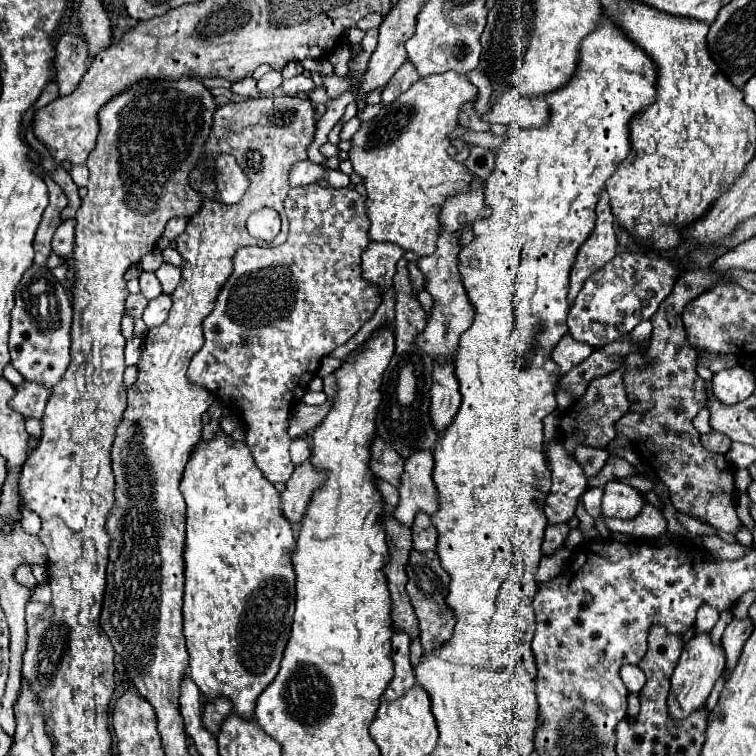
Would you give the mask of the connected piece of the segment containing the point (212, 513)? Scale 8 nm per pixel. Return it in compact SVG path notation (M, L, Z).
M217 433L213 441L205 443L201 441L197 451L193 451L193 457L189 457L189 463L185 467L183 479L181 479L181 493L187 501L187 541L185 541L185 605L183 605L183 621L185 621L185 639L187 639L187 651L189 651L189 675L195 681L195 685L201 689L201 693L213 701L217 697L229 697L229 701L233 703L235 713L241 719L253 719L255 715L255 701L257 697L263 693L263 689L275 679L277 671L279 671L279 663L283 657L283 649L287 645L289 633L291 633L291 625L293 625L293 611L295 611L295 577L293 577L293 567L289 561L291 551L295 549L295 537L291 531L289 521L285 521L281 509L279 509L279 493L273 487L273 483L269 483L265 479L265 475L261 473L261 469L255 465L249 449L245 443L235 441L231 435L227 433Z

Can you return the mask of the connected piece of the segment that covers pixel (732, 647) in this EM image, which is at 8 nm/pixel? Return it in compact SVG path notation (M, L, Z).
M733 619L727 629L725 629L725 635L723 635L723 651L725 651L725 659L727 659L727 665L725 665L725 679L731 677L739 657L741 657L741 651L743 651L743 645L745 641L749 639L749 635L753 633L753 623L751 619Z

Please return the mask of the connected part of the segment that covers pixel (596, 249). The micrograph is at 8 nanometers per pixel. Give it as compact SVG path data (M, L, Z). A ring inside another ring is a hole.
M601 193L595 213L597 213L595 229L589 235L589 239L581 245L575 265L571 269L571 289L567 297L569 305L573 305L585 279L589 279L593 271L599 271L617 255L617 237L615 237L615 225L613 225L615 217L611 213L607 193Z

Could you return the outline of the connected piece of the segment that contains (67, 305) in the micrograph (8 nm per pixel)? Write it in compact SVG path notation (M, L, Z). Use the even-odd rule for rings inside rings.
M31 265L17 285L9 331L11 363L25 381L43 385L47 391L51 391L61 381L71 363L71 317L71 301L63 285L51 275L49 269Z

